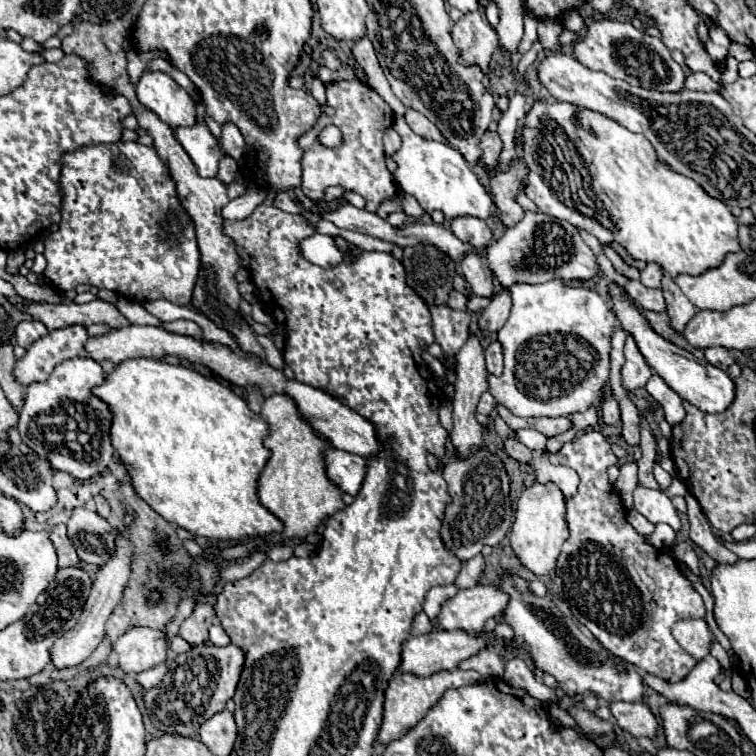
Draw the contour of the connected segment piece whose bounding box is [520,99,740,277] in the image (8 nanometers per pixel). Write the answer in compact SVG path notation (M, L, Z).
M538 99L528 109L520 135L520 155L530 171L524 181L524 193L536 203L538 211L588 231L602 247L618 243L632 259L656 263L672 277L680 273L702 275L718 267L728 253L740 251L736 217L728 205L706 195L690 177L672 171L658 159L644 135L628 131L614 119L592 109L580 109L568 101L550 103Z

